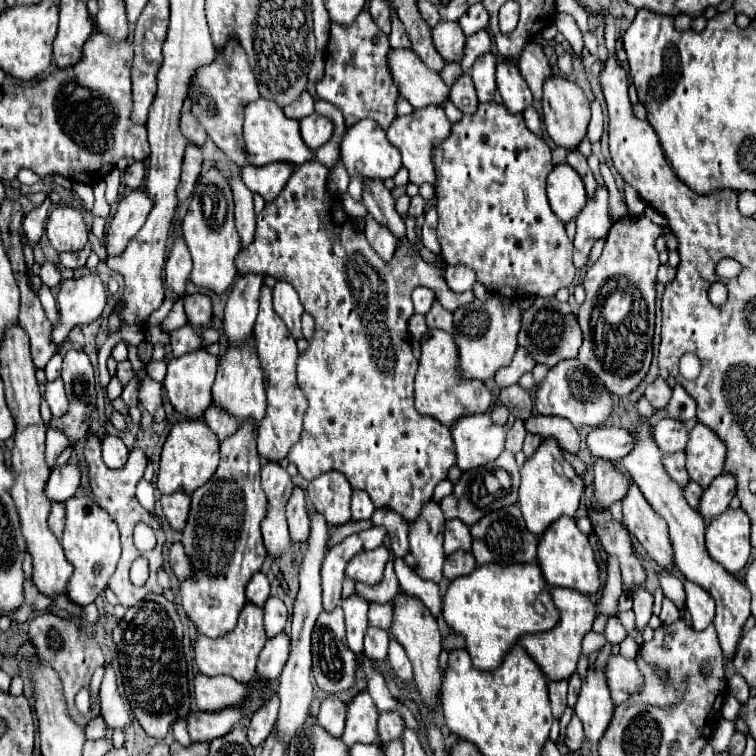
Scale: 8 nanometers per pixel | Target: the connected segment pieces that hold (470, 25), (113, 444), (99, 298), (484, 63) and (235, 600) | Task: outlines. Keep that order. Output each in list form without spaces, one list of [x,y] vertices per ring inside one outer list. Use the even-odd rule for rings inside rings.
[[[476,3],[476,5],[472,5],[472,7],[460,17],[458,23],[460,23],[460,27],[462,27],[462,31],[464,31],[466,35],[474,35],[476,31],[488,27],[488,23],[490,23],[488,11],[484,9],[482,3]]]
[[[104,433],[104,437],[102,437],[102,455],[104,455],[104,463],[110,469],[120,469],[120,467],[126,465],[128,449],[126,449],[124,441],[118,435]]]
[[[84,273],[78,279],[68,279],[60,283],[60,313],[58,325],[52,327],[50,339],[56,345],[62,345],[68,333],[76,325],[92,323],[104,311],[106,295],[104,283],[96,273]]]
[[[492,53],[480,55],[472,67],[472,81],[476,85],[476,93],[478,93],[480,103],[494,99],[494,91],[496,91],[494,71],[496,71],[496,57]]]
[[[242,423],[242,427],[238,427],[238,431],[230,435],[230,439],[224,439],[220,443],[220,465],[214,477],[192,493],[190,517],[182,537],[190,561],[196,563],[196,579],[180,583],[180,599],[186,615],[198,627],[198,633],[206,637],[222,637],[236,627],[238,613],[246,605],[246,583],[256,571],[260,571],[266,557],[260,533],[260,523],[264,515],[266,495],[260,487],[260,455],[256,451],[256,431],[254,427],[250,427],[250,423]]]

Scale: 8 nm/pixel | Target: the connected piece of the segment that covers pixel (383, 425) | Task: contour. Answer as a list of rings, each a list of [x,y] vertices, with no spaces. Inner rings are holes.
[[[314,161],[314,163],[306,163],[298,169],[294,169],[294,173],[290,175],[286,187],[282,189],[282,193],[278,195],[278,199],[274,199],[272,203],[266,203],[264,211],[256,217],[256,233],[254,233],[254,241],[244,247],[238,257],[236,257],[236,267],[238,267],[238,273],[264,273],[264,275],[270,275],[274,279],[280,279],[280,281],[288,281],[294,285],[294,289],[298,291],[300,295],[300,301],[304,305],[304,311],[310,313],[314,317],[314,335],[308,339],[308,347],[304,353],[298,355],[298,363],[296,363],[296,377],[298,377],[298,385],[300,389],[304,391],[304,395],[308,397],[308,409],[306,409],[306,415],[304,415],[304,429],[302,429],[302,437],[300,441],[290,449],[288,453],[288,459],[290,463],[294,463],[298,467],[298,473],[306,479],[306,481],[312,481],[314,477],[326,473],[326,471],[340,471],[346,475],[346,479],[350,481],[352,489],[364,489],[374,507],[376,509],[390,509],[398,515],[402,515],[406,521],[412,521],[418,517],[420,509],[424,507],[424,503],[432,497],[432,491],[434,487],[446,479],[448,475],[448,469],[456,463],[456,453],[454,453],[454,443],[452,443],[452,437],[450,437],[450,429],[446,429],[438,419],[432,419],[432,417],[424,417],[420,415],[416,409],[414,409],[414,377],[416,377],[416,369],[418,369],[418,361],[414,359],[412,355],[412,349],[404,349],[404,297],[406,293],[410,293],[410,289],[404,289],[404,283],[416,283],[416,285],[424,285],[424,287],[430,287],[436,297],[440,299],[440,305],[448,311],[456,311],[458,307],[464,307],[470,303],[470,299],[474,299],[472,291],[464,291],[464,293],[454,293],[448,289],[446,281],[442,279],[442,273],[436,265],[428,263],[422,259],[422,255],[418,253],[418,249],[414,245],[408,245],[408,241],[400,241],[396,251],[394,251],[394,259],[390,261],[382,261],[378,257],[378,253],[370,247],[368,239],[364,237],[362,231],[354,229],[354,221],[352,217],[348,217],[342,209],[342,203],[338,201],[338,195],[330,193],[328,191],[328,169]]]

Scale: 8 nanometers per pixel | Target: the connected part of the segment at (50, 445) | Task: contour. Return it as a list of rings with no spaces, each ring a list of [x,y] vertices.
[[[58,429],[46,431],[46,461],[48,461],[48,465],[52,465],[56,461],[56,457],[66,447],[70,447],[70,439],[66,439],[64,431],[58,431]]]

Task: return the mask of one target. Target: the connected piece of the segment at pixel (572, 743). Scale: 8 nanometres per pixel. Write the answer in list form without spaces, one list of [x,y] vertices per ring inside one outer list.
[[[574,715],[568,729],[566,729],[566,745],[570,751],[578,751],[584,743],[584,731],[582,731],[582,721]]]

